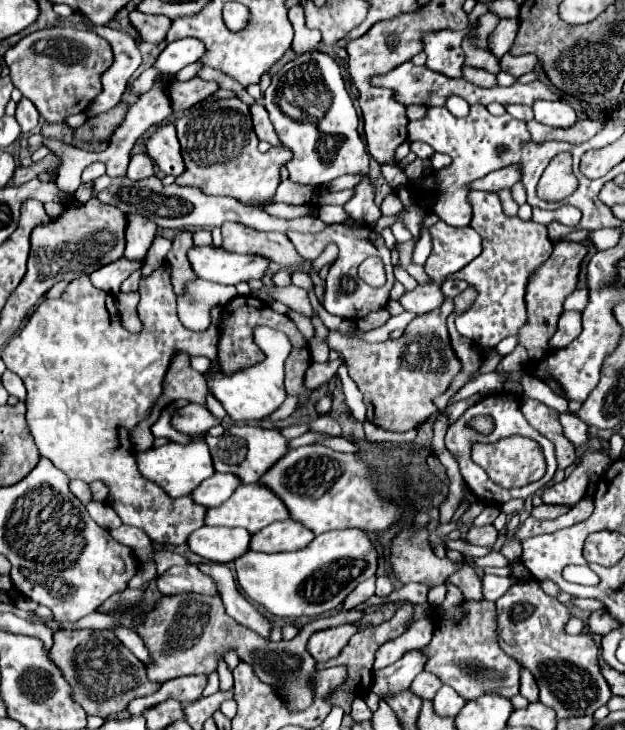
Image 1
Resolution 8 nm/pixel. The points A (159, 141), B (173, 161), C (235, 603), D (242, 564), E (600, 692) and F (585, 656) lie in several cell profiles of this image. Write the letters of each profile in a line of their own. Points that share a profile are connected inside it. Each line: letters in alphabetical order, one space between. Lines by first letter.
A B
C
D
E F

